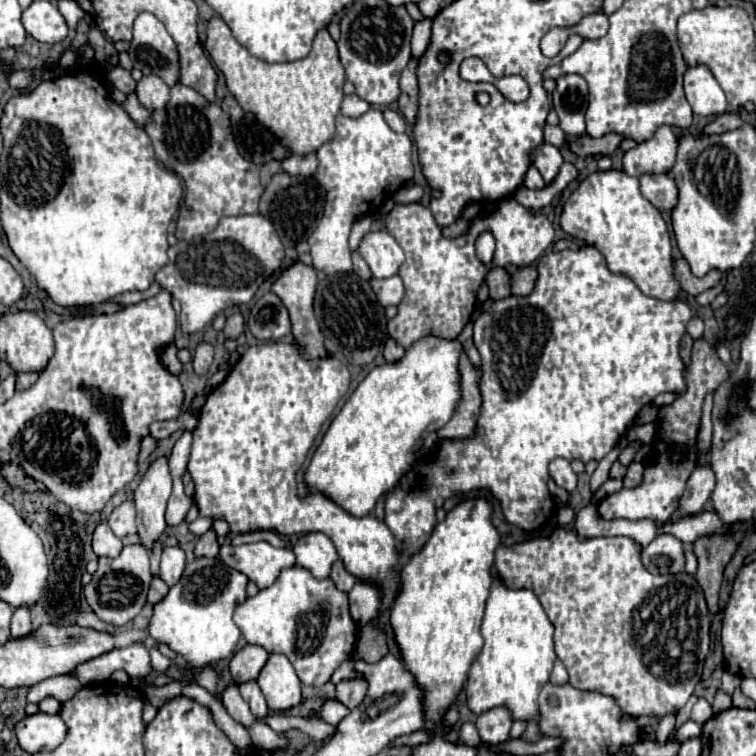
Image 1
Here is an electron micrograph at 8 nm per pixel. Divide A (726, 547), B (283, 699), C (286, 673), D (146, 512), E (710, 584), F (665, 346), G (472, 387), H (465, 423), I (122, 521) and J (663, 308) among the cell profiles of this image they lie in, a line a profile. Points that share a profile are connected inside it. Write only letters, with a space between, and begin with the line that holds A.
A E
B C
D
F J
G H
I

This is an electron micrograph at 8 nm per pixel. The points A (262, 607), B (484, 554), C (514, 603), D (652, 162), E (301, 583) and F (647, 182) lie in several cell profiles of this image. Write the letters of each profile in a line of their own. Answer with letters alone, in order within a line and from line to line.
A E
B
C
D
F

